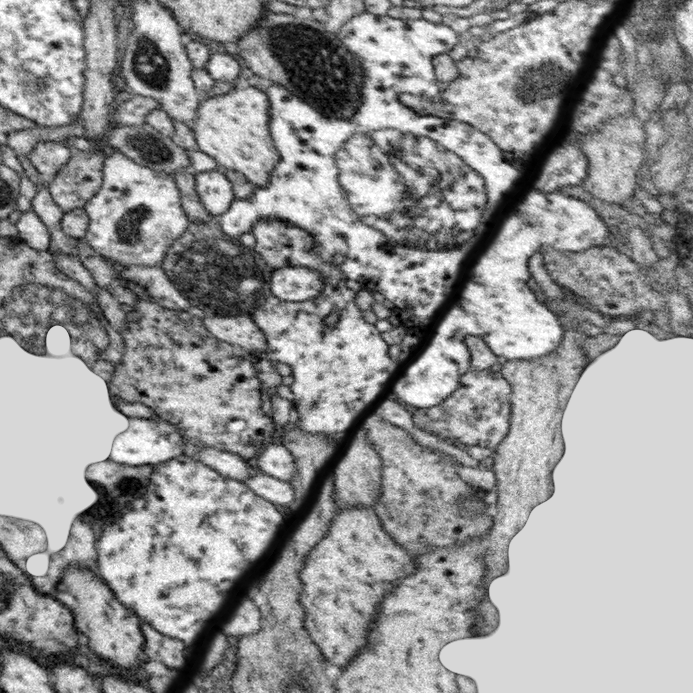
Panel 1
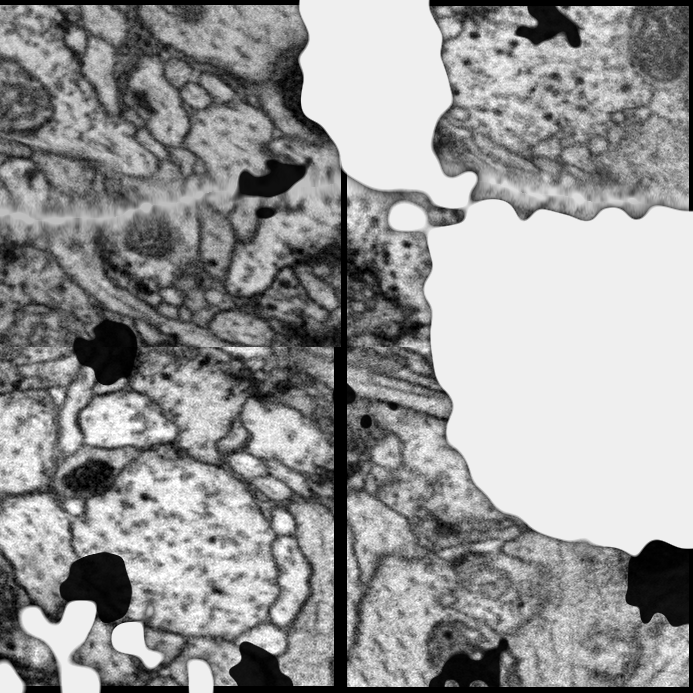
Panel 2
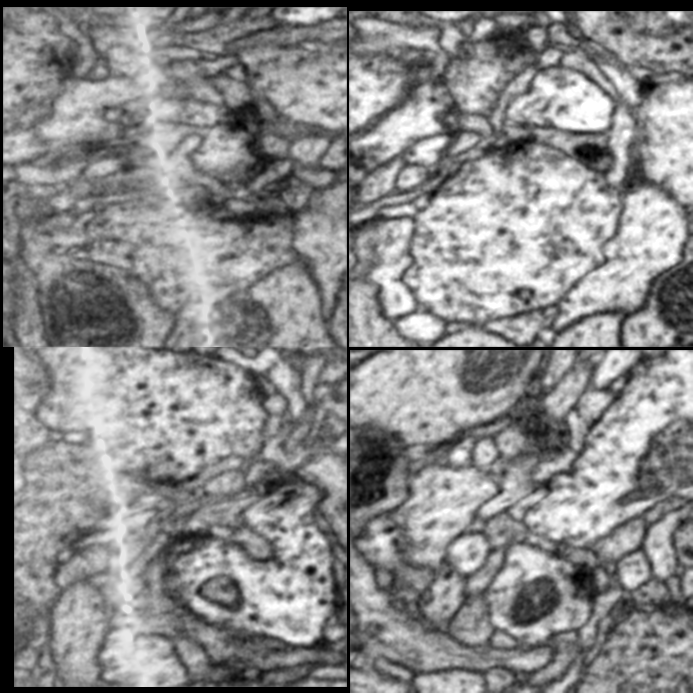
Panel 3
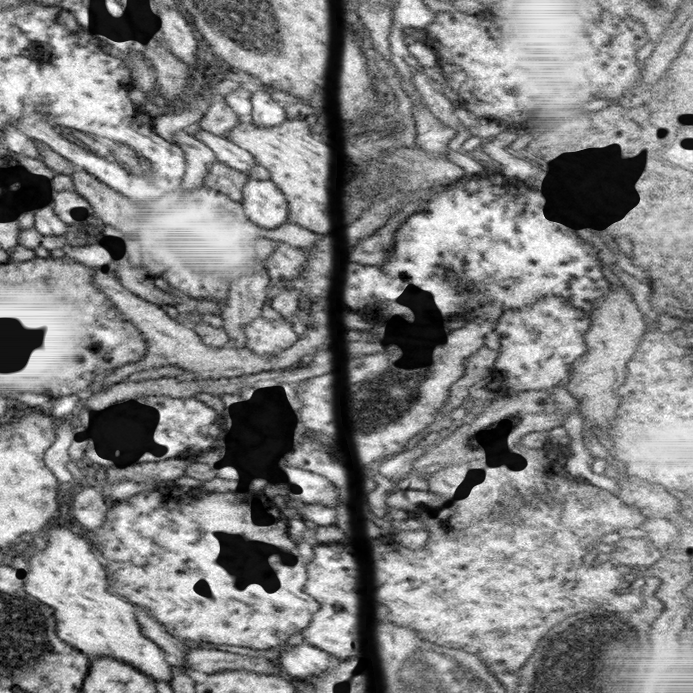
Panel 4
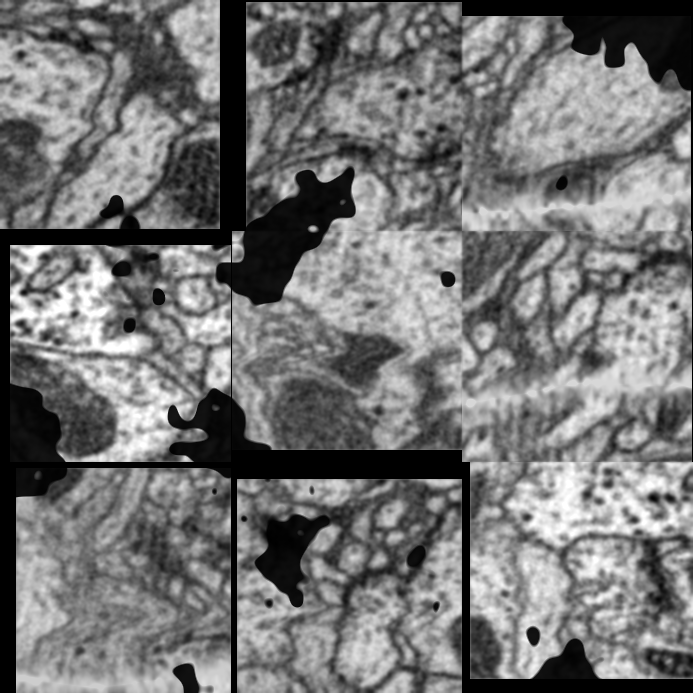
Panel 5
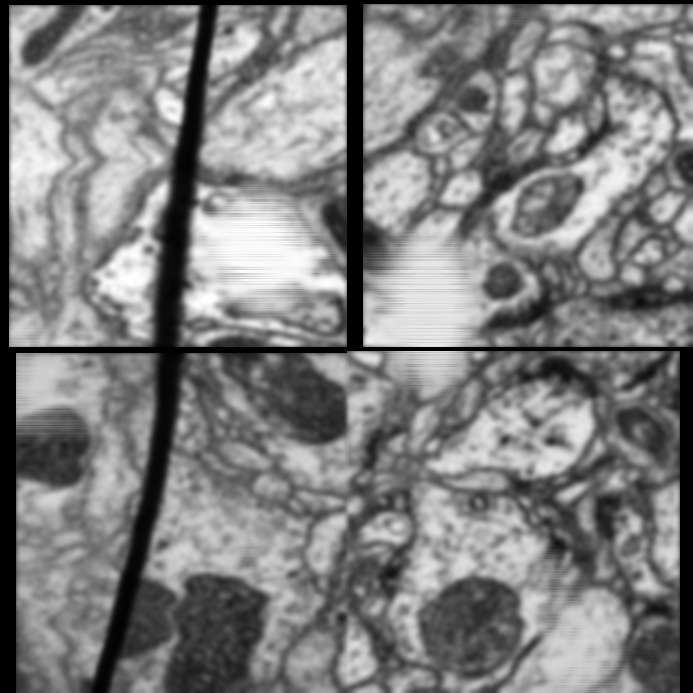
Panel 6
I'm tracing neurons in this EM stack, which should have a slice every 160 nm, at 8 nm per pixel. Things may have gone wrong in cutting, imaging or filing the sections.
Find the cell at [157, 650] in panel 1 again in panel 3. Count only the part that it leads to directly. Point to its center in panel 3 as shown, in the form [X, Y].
[523, 329]

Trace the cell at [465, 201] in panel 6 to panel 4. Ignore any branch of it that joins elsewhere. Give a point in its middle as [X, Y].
[236, 158]

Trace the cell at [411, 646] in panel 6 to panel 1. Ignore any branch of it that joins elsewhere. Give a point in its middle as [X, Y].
[198, 561]

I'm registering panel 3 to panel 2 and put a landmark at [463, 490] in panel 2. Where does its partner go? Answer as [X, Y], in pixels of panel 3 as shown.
[237, 164]

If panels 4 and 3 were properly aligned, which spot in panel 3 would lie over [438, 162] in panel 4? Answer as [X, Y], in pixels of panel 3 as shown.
[252, 509]

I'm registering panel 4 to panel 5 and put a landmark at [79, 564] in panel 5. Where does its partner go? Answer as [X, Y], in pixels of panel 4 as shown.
[626, 98]

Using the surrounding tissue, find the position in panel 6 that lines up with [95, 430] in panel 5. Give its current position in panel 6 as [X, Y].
[322, 418]

